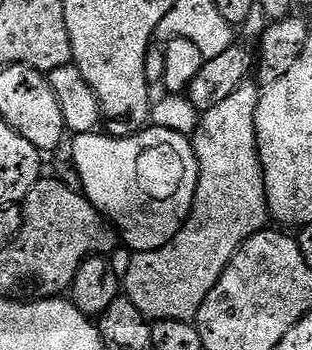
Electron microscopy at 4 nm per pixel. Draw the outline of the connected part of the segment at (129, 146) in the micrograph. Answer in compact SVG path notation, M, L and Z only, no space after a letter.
M155 125L127 133L127 138L109 138L102 133L75 134L69 143L74 170L82 181L81 193L117 227L121 241L127 242L131 251L166 246L180 232L194 206L198 161L191 139Z

